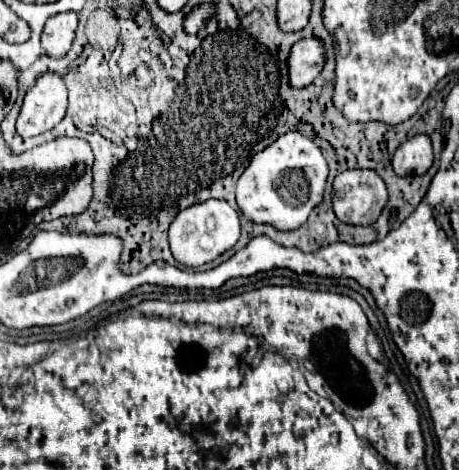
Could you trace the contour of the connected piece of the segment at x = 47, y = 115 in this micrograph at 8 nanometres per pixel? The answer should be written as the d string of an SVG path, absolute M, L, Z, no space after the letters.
M43 73L27 91L17 119L17 133L21 137L41 135L57 127L67 113L67 85L57 73Z

